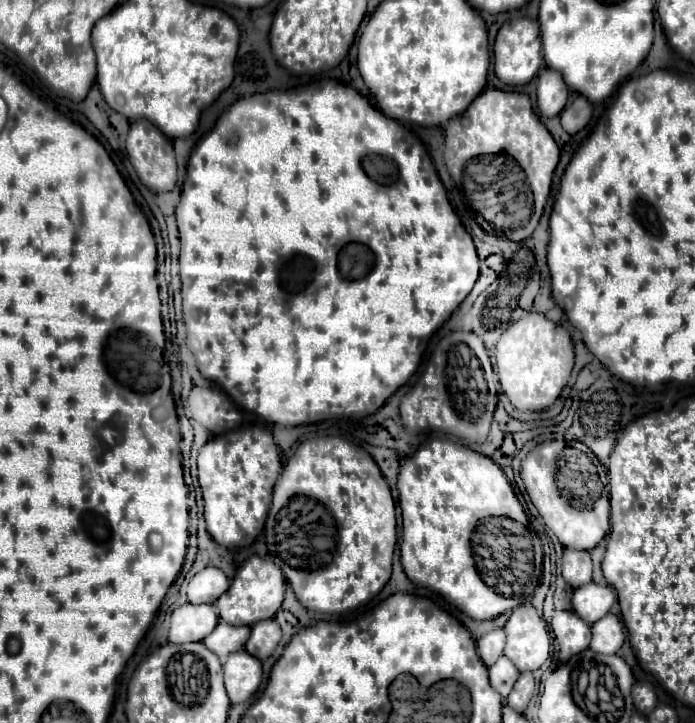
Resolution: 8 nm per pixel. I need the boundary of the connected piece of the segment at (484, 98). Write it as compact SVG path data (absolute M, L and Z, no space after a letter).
M488 87L472 101L472 107L468 107L468 111L464 111L462 115L452 117L448 121L444 128L444 134L444 161L448 173L457 185L461 184L466 161L472 157L504 151L520 163L520 167L524 169L524 173L528 177L530 189L534 193L532 215L524 227L526 237L530 237L544 212L546 199L550 195L552 173L554 173L558 159L560 159L560 149L554 143L548 129L540 123L538 115L532 111L530 97L526 93L502 91L502 89Z

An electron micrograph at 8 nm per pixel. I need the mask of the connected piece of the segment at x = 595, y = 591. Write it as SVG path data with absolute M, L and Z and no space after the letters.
M586 583L574 589L574 595L572 595L572 605L576 615L580 615L580 619L584 619L588 625L604 617L614 605L614 601L616 601L614 589L598 583Z

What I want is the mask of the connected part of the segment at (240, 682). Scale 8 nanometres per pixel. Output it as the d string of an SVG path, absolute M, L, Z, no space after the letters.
M240 649L224 663L224 685L232 703L248 701L262 683L262 663Z

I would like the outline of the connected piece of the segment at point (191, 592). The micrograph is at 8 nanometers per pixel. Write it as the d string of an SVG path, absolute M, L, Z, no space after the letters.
M204 567L188 581L188 601L190 603L214 603L226 589L228 577L216 567Z

